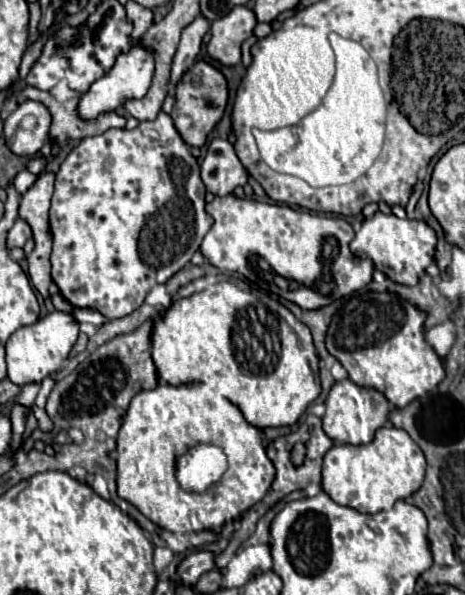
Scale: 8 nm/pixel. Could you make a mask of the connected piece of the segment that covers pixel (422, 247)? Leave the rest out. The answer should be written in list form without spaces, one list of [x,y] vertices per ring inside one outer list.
[[[376,212],[372,218],[364,220],[362,228],[356,232],[356,238],[350,242],[352,254],[366,254],[376,270],[384,272],[390,280],[396,280],[398,284],[418,284],[420,274],[432,264],[434,260],[434,246],[436,246],[436,234],[434,230],[422,222],[422,220],[400,220],[394,214],[386,216],[382,212]]]

